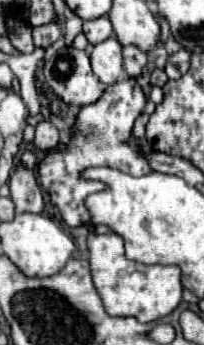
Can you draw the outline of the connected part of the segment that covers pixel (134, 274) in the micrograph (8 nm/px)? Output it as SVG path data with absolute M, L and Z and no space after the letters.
M115 233L89 235L89 263L95 289L113 317L137 317L141 323L169 315L181 303L181 269L177 265L143 265L129 261L123 253L123 239Z

